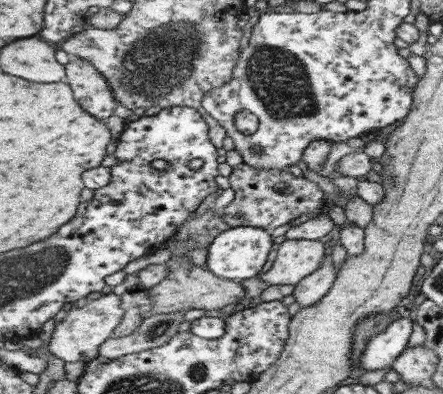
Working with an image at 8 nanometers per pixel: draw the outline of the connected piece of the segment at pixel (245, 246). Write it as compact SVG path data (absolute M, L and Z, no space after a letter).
M251 225L230 227L216 236L214 241L209 244L206 268L213 271L217 277L234 281L258 276L269 260L269 254L273 252L273 244L275 244L273 238L271 232L264 228Z

